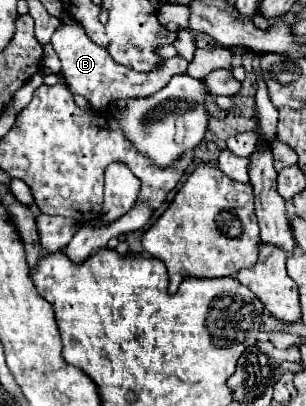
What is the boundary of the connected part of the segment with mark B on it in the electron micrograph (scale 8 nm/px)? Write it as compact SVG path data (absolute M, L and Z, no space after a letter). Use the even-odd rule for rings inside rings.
M64 22L56 29L56 33L52 35L50 45L54 47L56 55L62 61L62 75L64 75L70 91L74 95L86 97L88 103L98 111L106 109L110 105L110 101L152 95L152 93L164 89L174 75L186 73L186 67L188 67L188 61L178 55L178 57L172 57L172 59L164 59L162 67L158 67L156 71L138 73L134 69L128 69L128 67L116 63L104 47L92 43L86 37L86 33L84 33L84 29L81 26Z

